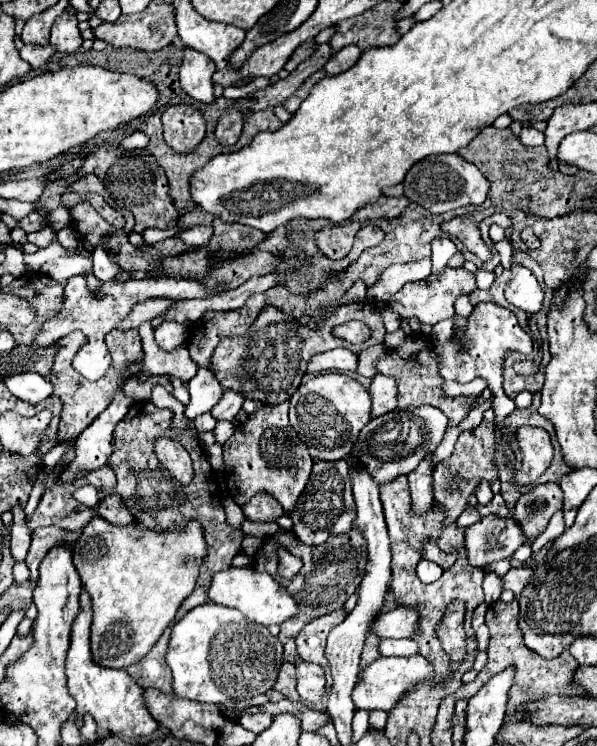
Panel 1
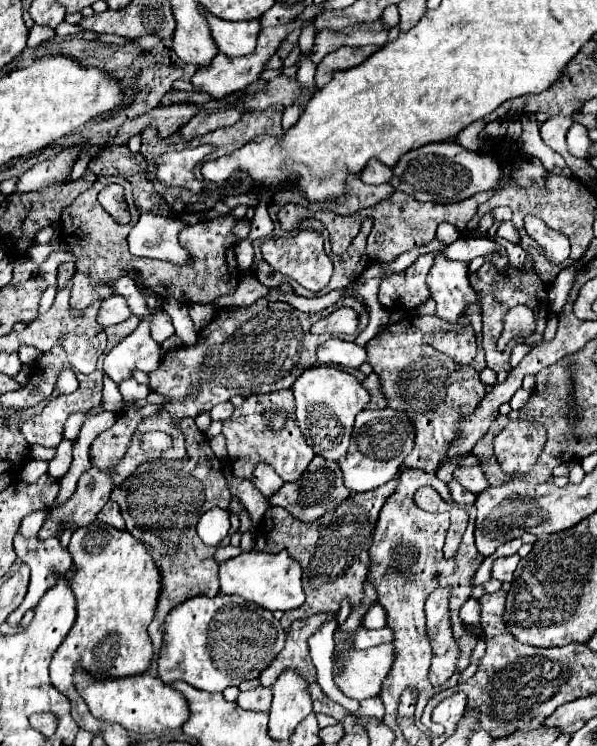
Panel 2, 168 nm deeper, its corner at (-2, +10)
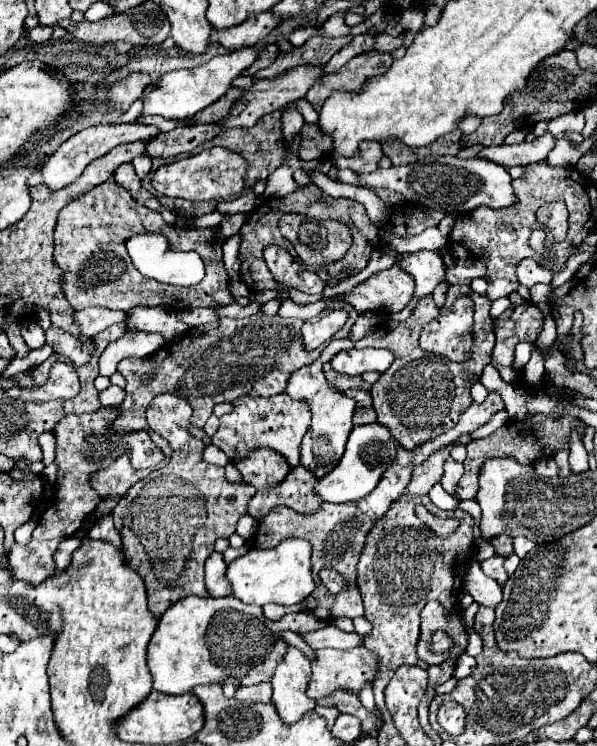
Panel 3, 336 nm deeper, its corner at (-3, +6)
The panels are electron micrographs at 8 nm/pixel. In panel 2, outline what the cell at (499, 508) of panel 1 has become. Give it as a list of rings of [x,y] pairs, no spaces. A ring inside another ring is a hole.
[[[458,466],[458,470],[454,470],[454,480],[458,480],[472,494],[480,494],[488,486],[480,466],[470,466],[470,468]]]

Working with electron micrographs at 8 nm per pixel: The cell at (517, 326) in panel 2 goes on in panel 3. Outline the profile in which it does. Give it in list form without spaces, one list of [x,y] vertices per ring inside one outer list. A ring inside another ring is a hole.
[[[451,286],[449,288],[449,292],[447,292],[447,302],[445,302],[445,306],[443,306],[443,310],[441,308],[437,308],[435,306],[435,302],[431,300],[431,298],[423,298],[419,304],[417,304],[417,308],[413,310],[413,314],[405,320],[405,322],[393,322],[393,320],[387,320],[387,322],[383,322],[371,336],[367,336],[367,338],[363,338],[363,340],[359,340],[355,346],[357,348],[387,348],[387,350],[391,350],[393,354],[395,354],[395,362],[391,364],[391,368],[389,370],[385,370],[383,372],[383,376],[371,386],[371,396],[373,396],[373,406],[375,406],[375,412],[377,412],[377,420],[381,422],[381,424],[385,424],[385,426],[389,426],[389,430],[393,432],[393,436],[397,438],[397,442],[405,448],[405,450],[415,450],[415,448],[419,448],[423,442],[427,442],[427,440],[431,440],[431,436],[439,436],[439,434],[443,434],[445,430],[449,430],[451,426],[453,426],[453,422],[449,422],[449,420],[459,420],[459,416],[471,406],[471,402],[473,402],[473,398],[471,398],[471,394],[469,394],[469,388],[475,384],[475,382],[479,382],[479,378],[481,378],[481,372],[483,372],[483,368],[491,362],[491,352],[493,352],[493,346],[495,346],[495,334],[493,334],[493,326],[491,326],[491,316],[489,316],[489,302],[487,302],[487,298],[485,296],[481,296],[481,294],[477,294],[477,292],[473,292],[469,286]],[[459,296],[469,296],[469,298],[473,298],[473,302],[475,302],[475,296],[477,296],[477,302],[475,302],[475,342],[473,342],[473,354],[471,354],[471,360],[469,362],[465,362],[465,366],[457,366],[455,362],[451,362],[449,358],[445,358],[445,356],[437,356],[437,354],[427,354],[425,350],[421,350],[419,346],[417,346],[417,340],[419,340],[419,334],[421,334],[421,330],[423,330],[423,326],[425,324],[429,324],[433,318],[437,318],[443,310],[451,310],[451,306],[453,306],[453,302],[459,298]]]

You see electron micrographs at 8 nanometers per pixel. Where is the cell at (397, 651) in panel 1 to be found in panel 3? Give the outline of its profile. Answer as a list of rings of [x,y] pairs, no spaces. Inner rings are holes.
[[[327,626],[317,632],[303,634],[303,638],[313,648],[337,648],[337,650],[353,650],[365,642],[365,638],[357,632],[343,632],[337,626]]]

